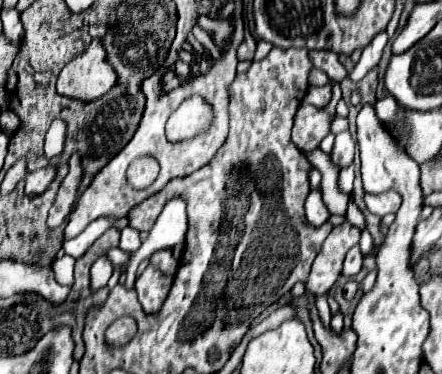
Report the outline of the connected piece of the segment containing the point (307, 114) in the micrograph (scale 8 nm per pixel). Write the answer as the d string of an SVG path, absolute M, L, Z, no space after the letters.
M332 81L332 97L325 109L317 109L307 103L303 103L297 109L293 135L291 135L291 141L297 145L297 149L301 149L303 153L309 153L319 147L321 139L329 133L329 121L335 115L335 105L340 99L340 84Z

